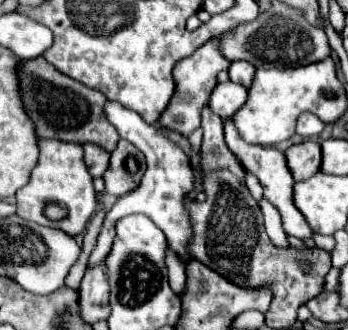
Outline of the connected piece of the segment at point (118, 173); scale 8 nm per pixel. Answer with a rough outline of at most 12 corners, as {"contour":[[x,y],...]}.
{"contour":[[118,141],[104,173],[106,193],[124,195],[138,187],[140,173],[126,169],[126,157],[134,155],[144,167],[142,151],[130,141]]}

